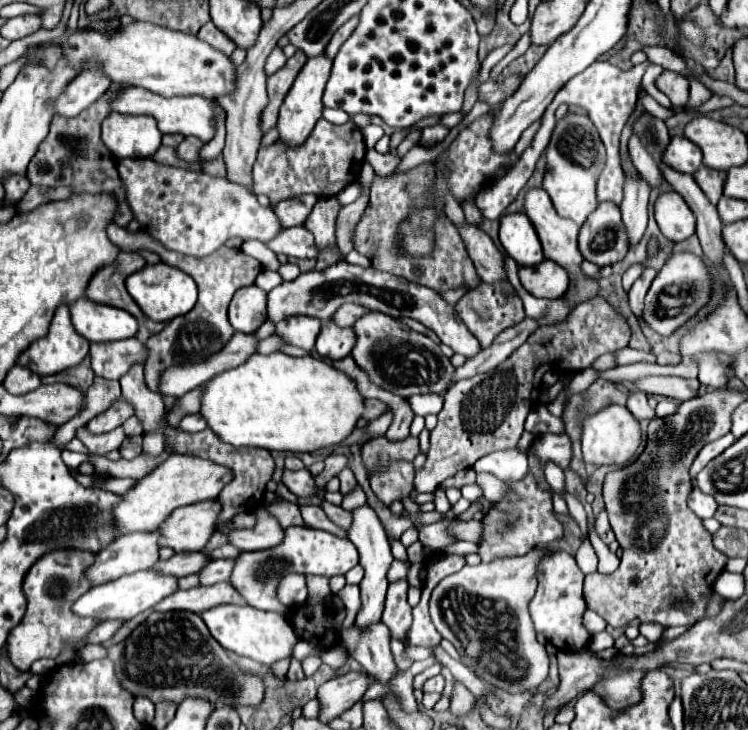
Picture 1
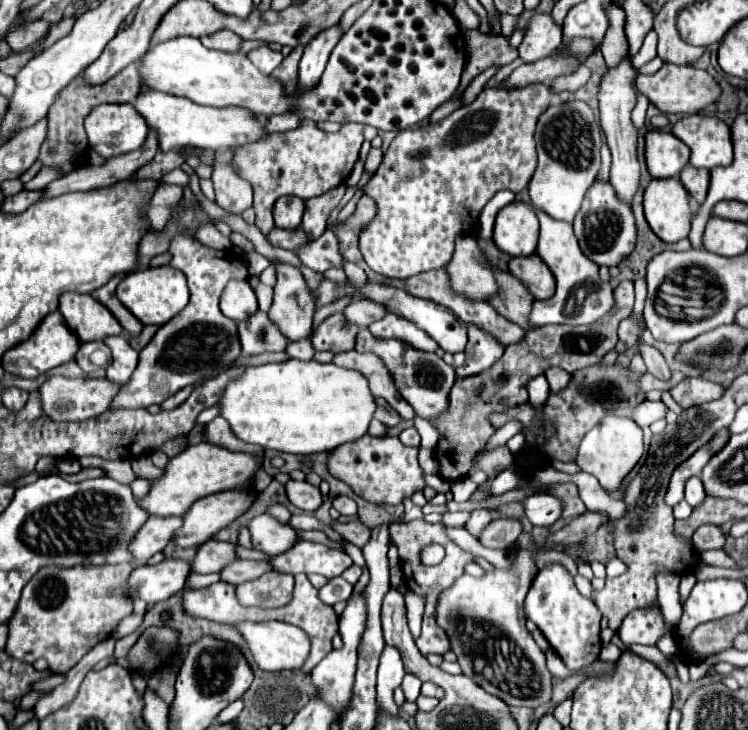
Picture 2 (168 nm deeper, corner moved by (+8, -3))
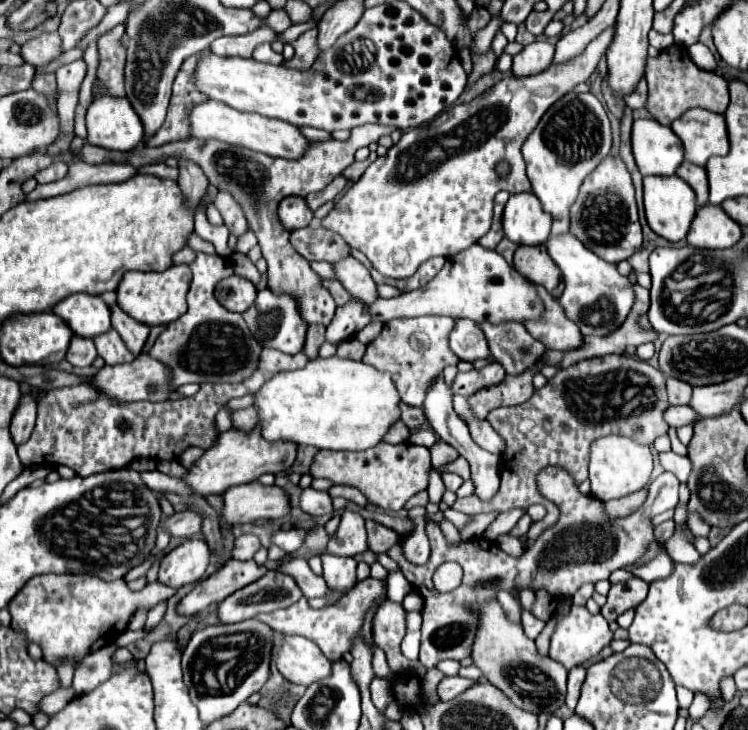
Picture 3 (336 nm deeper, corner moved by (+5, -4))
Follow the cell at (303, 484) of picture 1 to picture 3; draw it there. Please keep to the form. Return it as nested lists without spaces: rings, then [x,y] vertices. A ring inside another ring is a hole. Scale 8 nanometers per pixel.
[[[305,488],[299,496],[299,506],[303,512],[311,514],[311,516],[323,516],[333,512],[331,506],[331,496],[327,492],[319,492],[315,488]]]

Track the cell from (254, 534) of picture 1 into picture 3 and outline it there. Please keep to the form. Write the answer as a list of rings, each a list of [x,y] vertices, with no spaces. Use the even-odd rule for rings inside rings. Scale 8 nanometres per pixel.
[[[291,528],[291,530],[275,530],[275,532],[271,532],[271,544],[279,546],[287,554],[293,554],[295,550],[299,550],[299,546],[303,544],[303,538],[305,538],[305,530],[303,528]]]

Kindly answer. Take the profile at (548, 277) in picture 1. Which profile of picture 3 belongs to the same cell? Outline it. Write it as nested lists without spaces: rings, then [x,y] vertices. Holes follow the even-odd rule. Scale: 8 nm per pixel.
[[[519,246],[513,258],[513,266],[521,276],[529,278],[535,284],[545,286],[551,294],[557,294],[561,274],[543,246],[527,246],[527,248]]]

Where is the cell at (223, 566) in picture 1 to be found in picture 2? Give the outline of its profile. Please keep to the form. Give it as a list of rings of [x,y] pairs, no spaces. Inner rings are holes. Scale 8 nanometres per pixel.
[[[236,559],[230,565],[226,565],[222,569],[222,581],[232,583],[232,585],[240,585],[244,581],[252,581],[264,573],[272,571],[272,565],[268,565],[268,561],[242,561]]]

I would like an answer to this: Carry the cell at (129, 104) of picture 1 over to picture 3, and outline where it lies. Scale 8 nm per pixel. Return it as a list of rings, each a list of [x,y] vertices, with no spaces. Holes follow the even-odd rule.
[[[201,102],[197,106],[193,106],[191,114],[189,114],[189,132],[191,138],[199,138],[199,140],[219,140],[231,146],[241,146],[241,148],[249,148],[255,152],[263,152],[267,156],[279,156],[279,158],[301,158],[303,150],[307,148],[305,136],[299,132],[297,126],[287,124],[283,120],[277,118],[267,118],[267,116],[259,116],[255,112],[239,112],[235,108],[223,106],[219,102]]]

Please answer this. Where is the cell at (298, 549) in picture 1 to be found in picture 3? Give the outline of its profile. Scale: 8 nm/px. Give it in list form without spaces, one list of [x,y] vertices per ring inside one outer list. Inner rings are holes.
[[[323,554],[321,562],[323,562],[323,578],[329,588],[337,588],[345,592],[345,590],[351,590],[351,586],[357,582],[353,558]]]

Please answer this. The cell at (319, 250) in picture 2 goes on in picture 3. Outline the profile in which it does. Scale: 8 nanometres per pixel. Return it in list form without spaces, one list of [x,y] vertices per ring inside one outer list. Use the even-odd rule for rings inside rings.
[[[353,256],[341,258],[337,262],[333,262],[333,270],[335,270],[335,278],[343,284],[343,288],[357,300],[361,302],[375,302],[377,290],[375,290],[375,282],[369,276],[369,270],[355,260]]]

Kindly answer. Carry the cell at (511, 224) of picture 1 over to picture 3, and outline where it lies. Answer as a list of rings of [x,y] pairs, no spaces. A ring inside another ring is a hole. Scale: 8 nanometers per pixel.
[[[531,192],[515,194],[503,212],[503,234],[517,246],[543,246],[551,234],[551,216]]]

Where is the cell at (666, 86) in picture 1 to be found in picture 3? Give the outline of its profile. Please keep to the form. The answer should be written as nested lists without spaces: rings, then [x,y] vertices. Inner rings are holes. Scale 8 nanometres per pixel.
[[[673,44],[665,48],[657,58],[647,60],[645,80],[649,84],[647,110],[653,118],[665,126],[671,126],[673,120],[681,118],[691,108],[703,108],[709,112],[723,114],[729,106],[729,84],[723,76],[695,66],[687,54],[687,48]]]

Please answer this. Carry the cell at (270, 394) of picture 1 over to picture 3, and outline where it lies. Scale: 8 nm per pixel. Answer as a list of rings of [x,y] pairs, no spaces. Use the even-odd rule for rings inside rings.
[[[337,356],[309,360],[305,368],[273,374],[257,392],[253,408],[257,410],[257,426],[269,442],[287,440],[297,446],[315,446],[319,450],[367,450],[381,442],[393,422],[399,420],[399,394],[389,378],[363,362],[343,360]]]

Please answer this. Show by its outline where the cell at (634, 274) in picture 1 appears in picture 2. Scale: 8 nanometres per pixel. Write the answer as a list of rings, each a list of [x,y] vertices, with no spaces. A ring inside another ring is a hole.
[[[622,281],[614,289],[616,307],[612,313],[604,315],[600,321],[592,325],[544,325],[534,331],[528,331],[524,341],[510,345],[500,361],[490,367],[488,371],[482,371],[474,377],[458,379],[450,391],[450,407],[448,411],[434,421],[432,425],[440,431],[440,443],[436,447],[436,455],[440,459],[440,477],[446,481],[456,481],[460,477],[466,477],[470,467],[478,463],[482,471],[488,475],[494,475],[498,471],[504,471],[514,463],[514,455],[506,449],[506,445],[496,447],[492,451],[486,451],[486,443],[494,433],[494,427],[488,421],[488,415],[494,411],[506,411],[508,407],[520,405],[528,401],[526,383],[542,375],[548,367],[562,367],[568,373],[574,373],[578,369],[596,365],[602,361],[602,357],[618,343],[618,323],[632,313],[634,307],[634,283]]]

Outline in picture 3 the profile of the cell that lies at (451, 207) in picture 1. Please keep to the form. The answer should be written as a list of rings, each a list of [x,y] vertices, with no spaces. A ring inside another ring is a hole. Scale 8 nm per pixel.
[[[473,244],[467,250],[447,258],[443,270],[423,288],[413,292],[403,292],[395,298],[377,298],[367,306],[367,312],[373,322],[389,322],[395,318],[413,318],[423,314],[443,314],[451,318],[469,318],[473,322],[491,322],[499,324],[505,320],[523,322],[527,318],[539,318],[543,304],[537,296],[537,290],[527,282],[515,268],[511,268],[501,254],[495,250]]]

